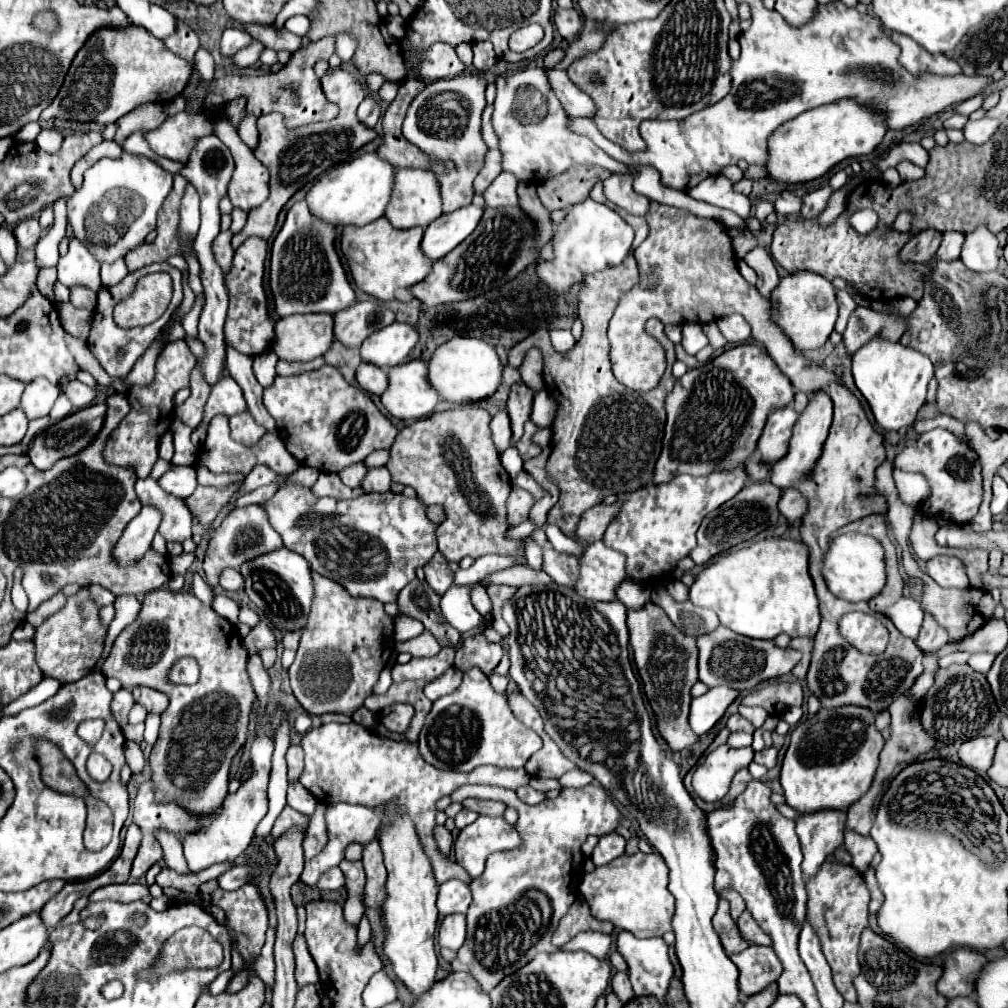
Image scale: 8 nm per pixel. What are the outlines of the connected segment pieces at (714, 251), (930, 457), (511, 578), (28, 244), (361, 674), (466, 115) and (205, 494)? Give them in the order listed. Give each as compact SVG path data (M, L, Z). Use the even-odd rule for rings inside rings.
M660 202L650 204L646 222L650 226L648 238L634 250L640 268L640 282L620 298L608 326L612 372L620 384L636 392L648 392L658 386L664 374L665 351L645 332L646 320L658 318L664 324L708 324L734 312L746 318L752 326L754 340L768 350L796 390L812 396L812 392L826 392L832 382L844 384L840 376L802 356L788 336L784 336L784 332L772 322L770 302L766 302L766 298L762 298L758 290L740 276L732 250L732 238L720 222L700 218L688 210Z
M934 428L922 434L914 444L902 448L902 452L894 460L894 468L904 472L916 472L926 478L928 496L920 506L920 514L950 514L956 524L968 524L978 514L984 496L982 466L978 462L978 454L974 454L974 450L970 450L970 446L950 430Z
M512 566L512 568L506 568L506 570L498 570L490 576L486 576L482 580L486 586L490 584L510 584L510 586L522 586L522 584L528 584L528 582L544 582L548 584L550 582L550 576L548 574L542 574L540 572L534 572L530 568L520 568L520 566Z
M36 216L26 218L24 222L20 222L20 224L14 228L14 236L16 236L16 240L18 240L18 244L20 244L22 248L32 248L32 246L36 246L36 242L40 240L40 232L42 232L42 228L40 228L40 222L38 222Z
M312 572L312 582L312 608L302 628L296 660L288 670L290 686L310 716L326 712L350 716L372 696L378 674L396 648L394 620L384 612L384 604L374 598L354 598L344 586L316 572Z
M456 76L452 80L436 80L430 82L412 100L406 114L406 140L420 150L436 156L438 160L452 162L454 170L450 174L442 174L442 166L432 166L442 186L444 212L454 212L462 206L468 206L474 198L472 182L482 168L484 154L488 150L480 136L480 120L486 106L484 90L486 80L480 76Z
M244 482L232 484L228 488L204 488L198 486L194 490L194 494L190 498L186 498L186 504L190 508L190 512L198 518L200 524L210 526L214 522L214 518L218 516L218 512L242 490Z

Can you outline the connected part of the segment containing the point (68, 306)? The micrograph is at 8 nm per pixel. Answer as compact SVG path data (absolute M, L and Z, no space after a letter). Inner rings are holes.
M64 302L58 306L58 314L60 314L62 328L74 338L86 342L92 326L92 312L86 308L76 308L72 306L72 302Z

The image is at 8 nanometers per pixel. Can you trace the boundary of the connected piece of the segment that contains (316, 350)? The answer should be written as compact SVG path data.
M294 314L276 322L272 350L288 362L308 362L324 356L334 342L332 314Z

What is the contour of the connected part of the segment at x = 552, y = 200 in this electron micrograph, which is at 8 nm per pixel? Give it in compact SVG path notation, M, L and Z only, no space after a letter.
M598 166L568 170L566 174L562 174L558 178L538 184L538 196L550 212L560 210L560 208L570 208L570 206L586 200L592 186L596 182L606 180L608 176L610 176L610 172L602 170Z

